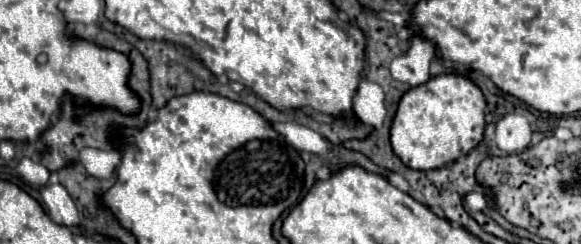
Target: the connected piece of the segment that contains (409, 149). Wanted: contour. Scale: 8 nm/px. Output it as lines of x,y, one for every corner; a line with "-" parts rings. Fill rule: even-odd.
442,74
430,78
426,84
410,88
398,102
396,116
390,126
390,144
394,154
404,162
404,166
414,170
434,170
442,168
462,156
464,150
472,150
484,136
484,96
478,86
474,86
468,78

